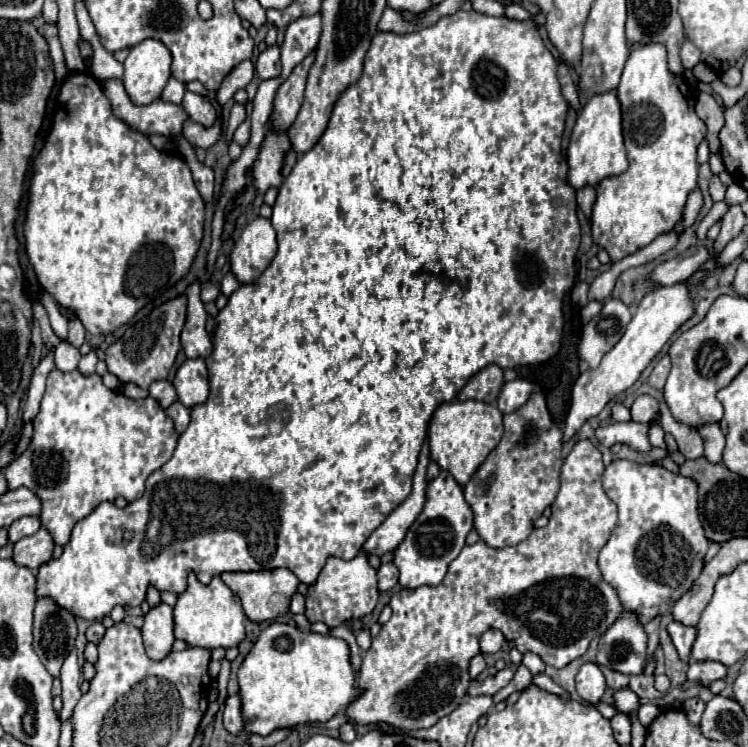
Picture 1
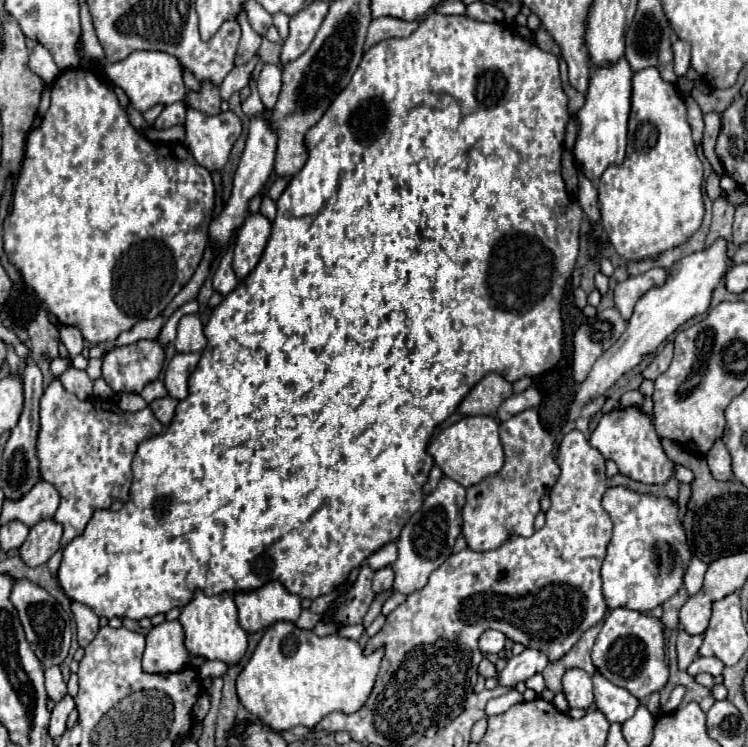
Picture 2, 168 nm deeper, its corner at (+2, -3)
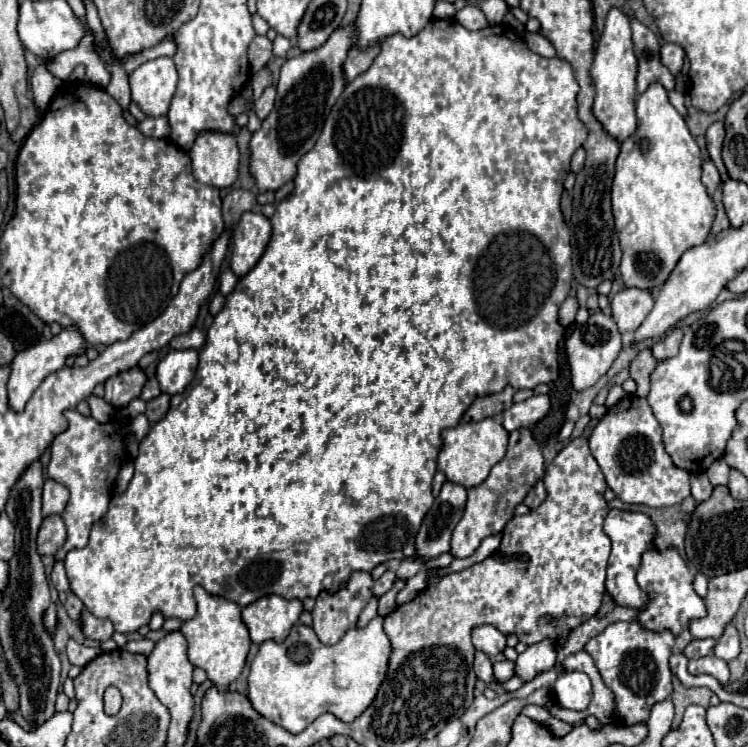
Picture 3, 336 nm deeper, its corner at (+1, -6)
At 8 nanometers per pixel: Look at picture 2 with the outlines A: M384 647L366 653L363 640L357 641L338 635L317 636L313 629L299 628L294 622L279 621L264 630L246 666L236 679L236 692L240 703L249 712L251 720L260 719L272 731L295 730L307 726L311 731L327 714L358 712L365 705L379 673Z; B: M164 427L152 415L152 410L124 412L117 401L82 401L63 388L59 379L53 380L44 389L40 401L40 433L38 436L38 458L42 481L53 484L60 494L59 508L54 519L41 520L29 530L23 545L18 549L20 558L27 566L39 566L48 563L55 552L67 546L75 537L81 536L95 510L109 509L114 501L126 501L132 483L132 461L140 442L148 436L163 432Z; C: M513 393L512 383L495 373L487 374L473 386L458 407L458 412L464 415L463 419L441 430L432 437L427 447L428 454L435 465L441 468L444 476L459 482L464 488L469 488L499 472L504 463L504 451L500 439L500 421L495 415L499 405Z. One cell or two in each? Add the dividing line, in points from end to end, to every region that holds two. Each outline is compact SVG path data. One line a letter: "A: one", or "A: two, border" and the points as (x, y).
A: one
B: two, border (53, 519), (63, 529), (59, 541), (61, 547)
C: two, border (464, 416), (477, 414), (491, 414), (494, 416)

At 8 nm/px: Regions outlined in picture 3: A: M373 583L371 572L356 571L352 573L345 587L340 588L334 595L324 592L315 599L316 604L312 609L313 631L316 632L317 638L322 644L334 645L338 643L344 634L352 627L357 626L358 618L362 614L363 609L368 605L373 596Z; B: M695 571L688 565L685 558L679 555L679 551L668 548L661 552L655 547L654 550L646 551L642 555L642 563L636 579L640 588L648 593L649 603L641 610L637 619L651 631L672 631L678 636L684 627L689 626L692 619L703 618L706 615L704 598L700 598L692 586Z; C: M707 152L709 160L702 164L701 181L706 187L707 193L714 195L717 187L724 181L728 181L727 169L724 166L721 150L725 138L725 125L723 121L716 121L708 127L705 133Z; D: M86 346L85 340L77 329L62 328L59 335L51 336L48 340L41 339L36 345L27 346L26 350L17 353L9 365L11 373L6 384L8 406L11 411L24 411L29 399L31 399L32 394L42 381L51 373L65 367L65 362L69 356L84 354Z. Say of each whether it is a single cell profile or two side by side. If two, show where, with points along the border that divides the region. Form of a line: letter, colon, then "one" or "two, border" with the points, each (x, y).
A: one
B: one
C: two, border (709, 160), (713, 162), (717, 169), (721, 182)
D: one

